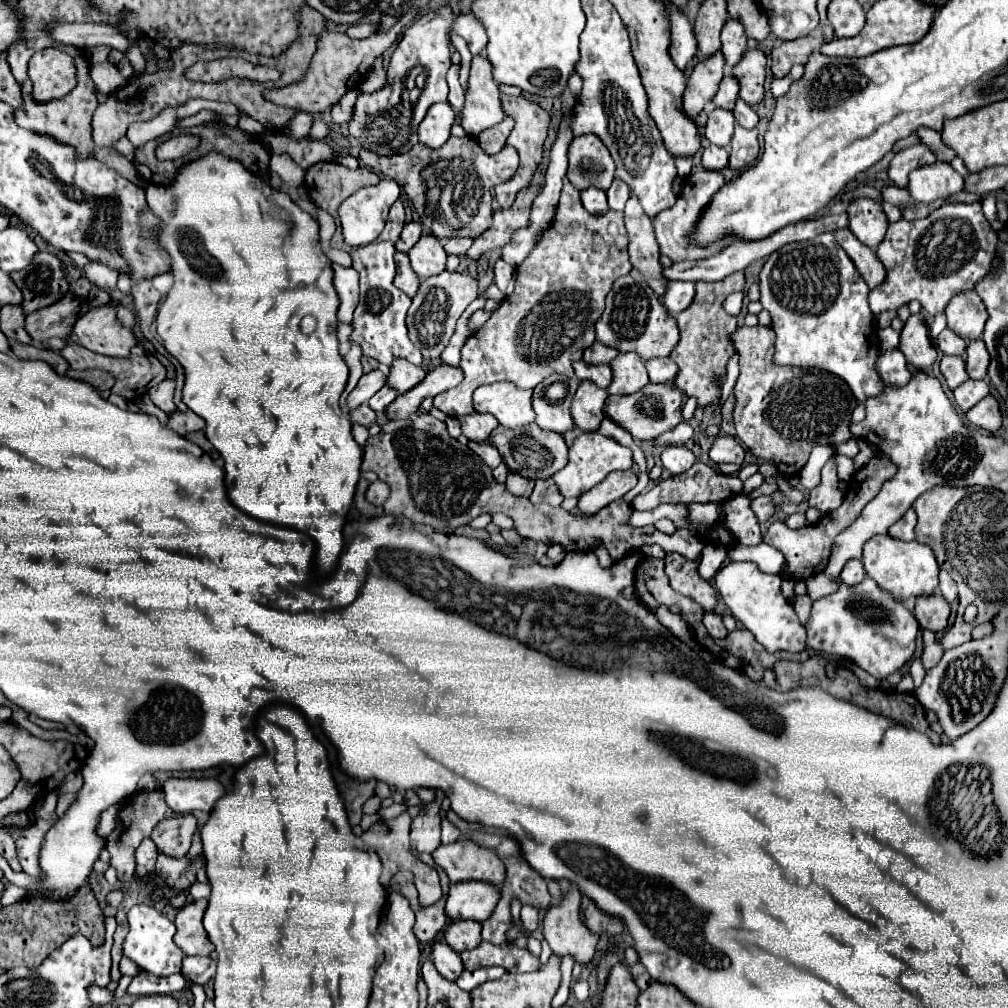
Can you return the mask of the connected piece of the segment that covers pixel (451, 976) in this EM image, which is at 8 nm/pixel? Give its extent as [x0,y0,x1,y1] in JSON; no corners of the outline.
[432,941,464,981]

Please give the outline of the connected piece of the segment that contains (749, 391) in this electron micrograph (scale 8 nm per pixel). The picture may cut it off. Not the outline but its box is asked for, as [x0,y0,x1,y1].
[730,327,856,477]

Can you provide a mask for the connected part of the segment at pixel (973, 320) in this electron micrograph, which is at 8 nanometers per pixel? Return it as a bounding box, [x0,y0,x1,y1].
[946,291,986,341]

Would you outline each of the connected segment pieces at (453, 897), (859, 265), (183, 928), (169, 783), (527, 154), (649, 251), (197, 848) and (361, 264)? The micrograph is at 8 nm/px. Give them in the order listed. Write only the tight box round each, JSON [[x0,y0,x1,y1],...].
[[446,881,500,921],[834,227,886,289],[174,899,214,955],[162,777,224,813],[496,95,550,209],[624,195,668,295],[156,841,204,891],[350,241,422,365]]

